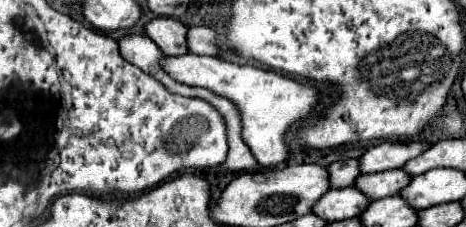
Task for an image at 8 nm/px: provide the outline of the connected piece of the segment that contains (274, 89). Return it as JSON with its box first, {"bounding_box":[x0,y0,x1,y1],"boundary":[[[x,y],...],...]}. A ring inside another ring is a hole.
{"bounding_box":[162,53,320,169],"boundary":[[[194,53],[186,57],[164,57],[162,65],[170,77],[178,79],[180,83],[208,87],[236,103],[244,123],[242,137],[258,163],[266,169],[278,167],[290,159],[290,149],[286,145],[288,129],[312,117],[320,105],[320,91],[314,85],[294,81],[276,71],[266,71],[252,65],[236,65],[218,57],[204,57]]]}

